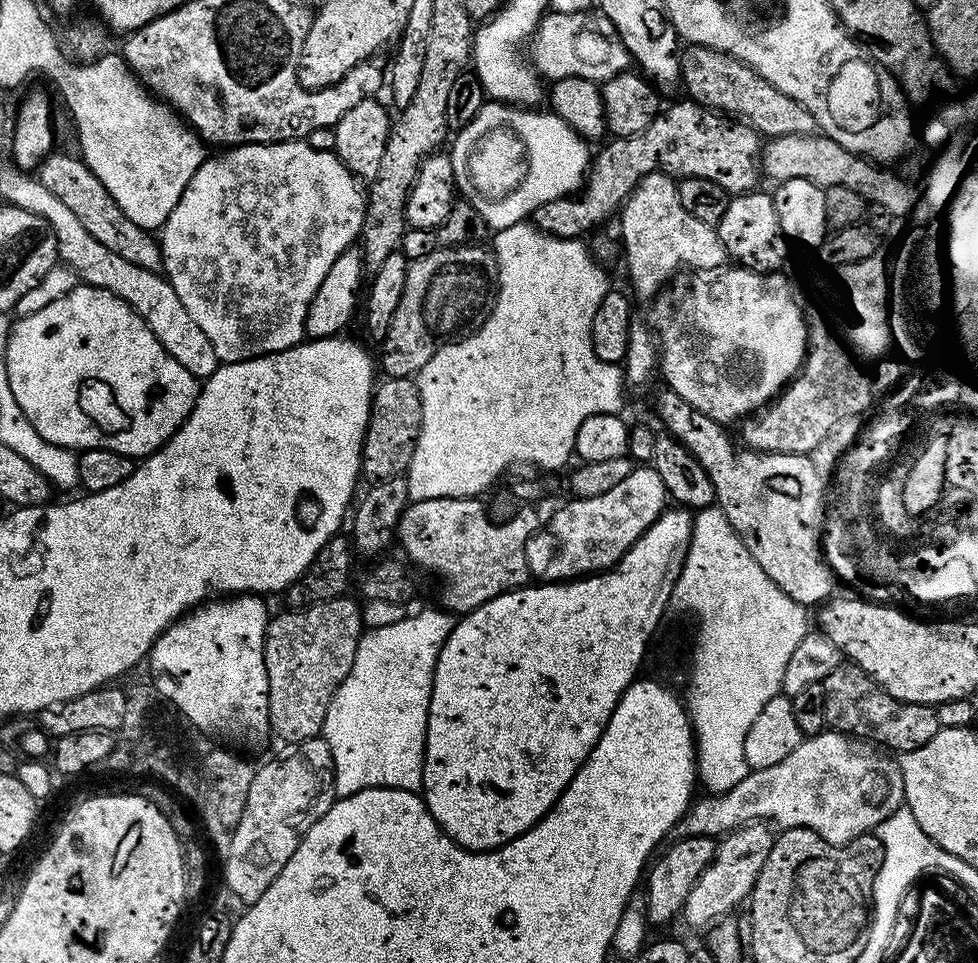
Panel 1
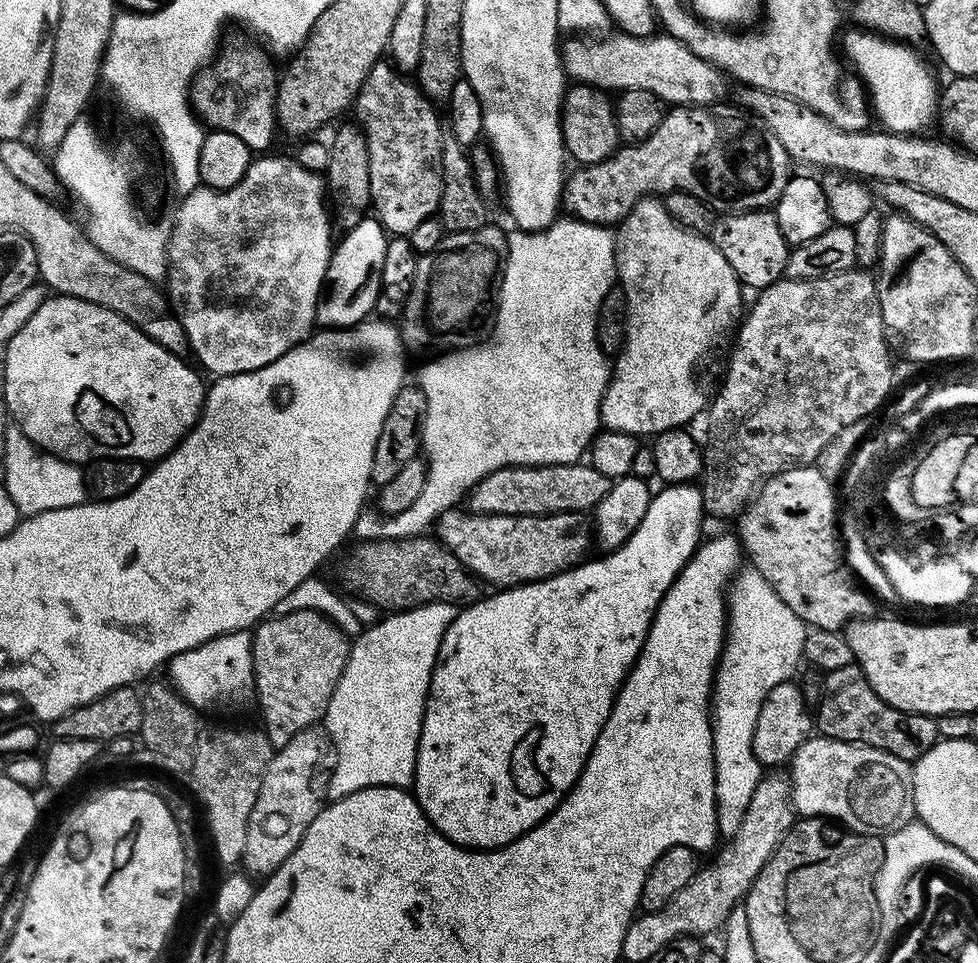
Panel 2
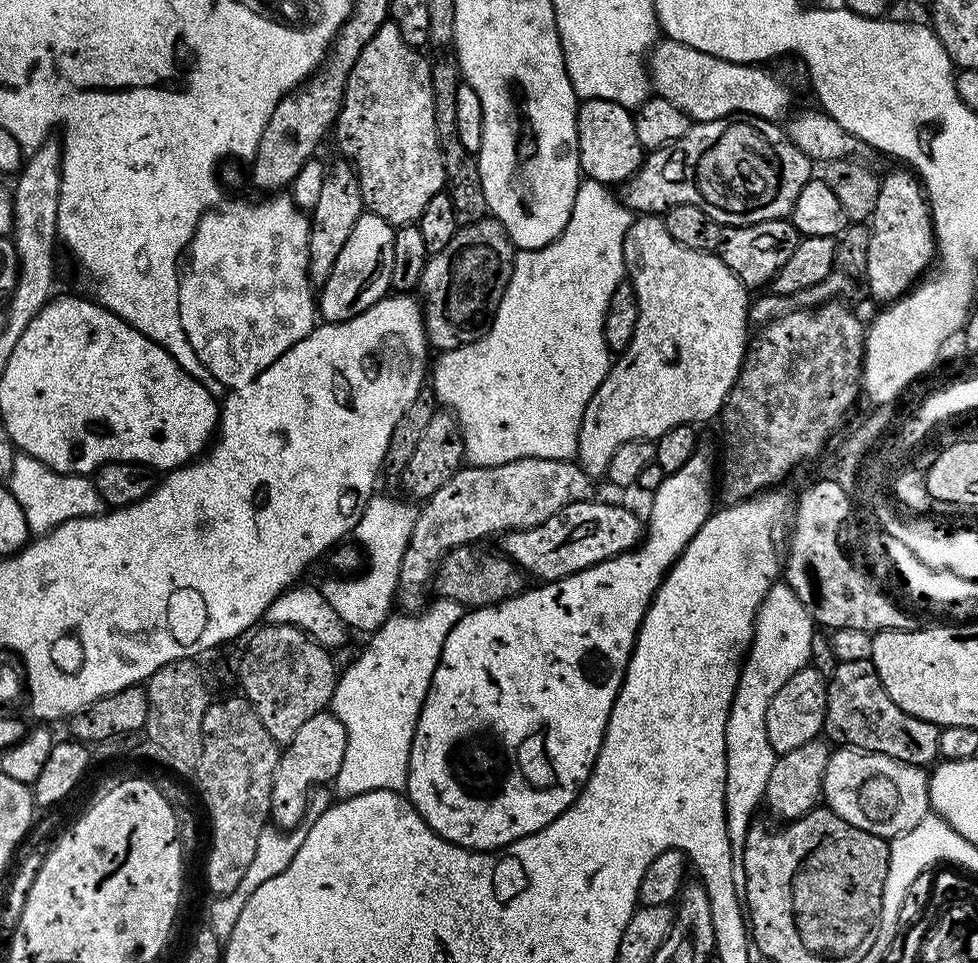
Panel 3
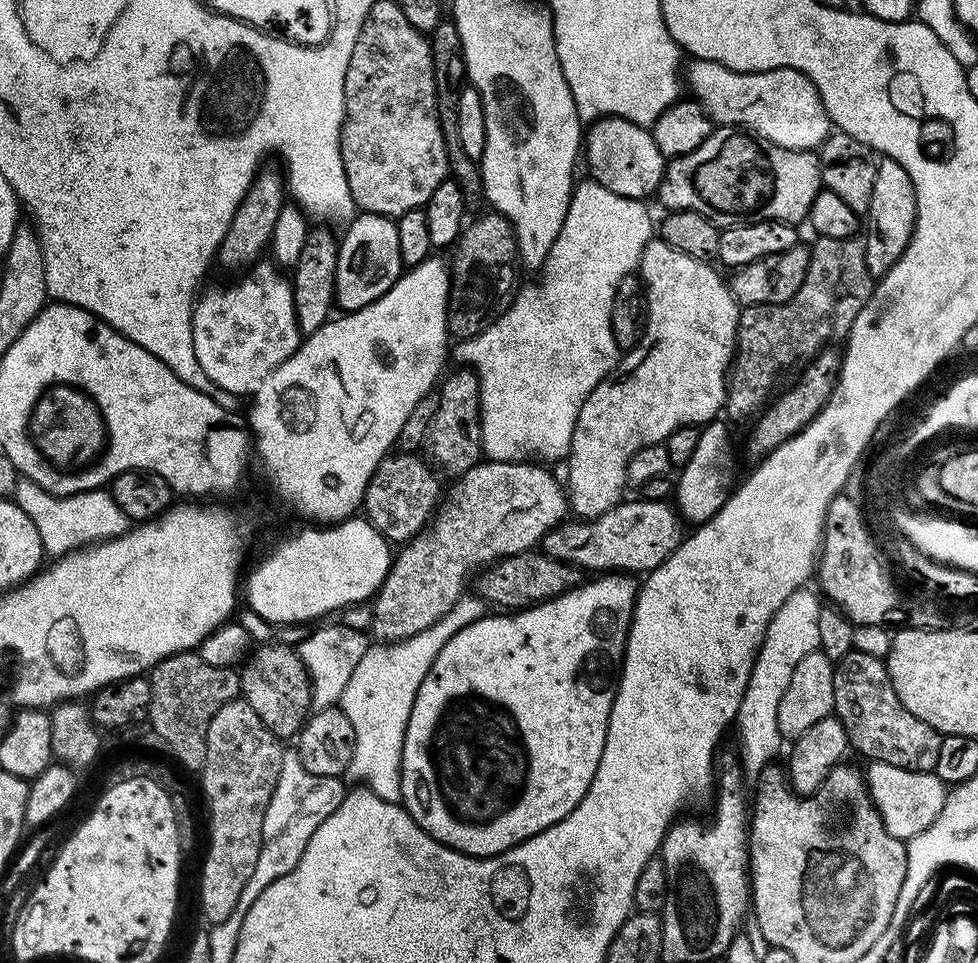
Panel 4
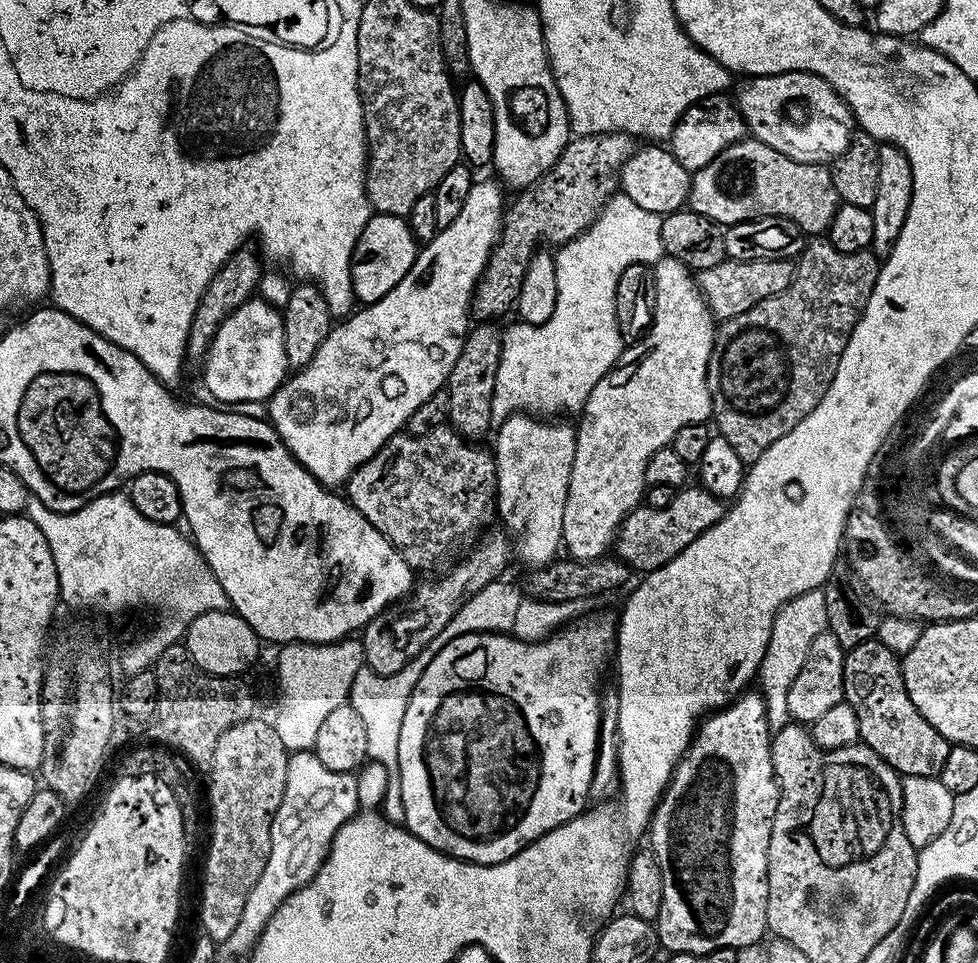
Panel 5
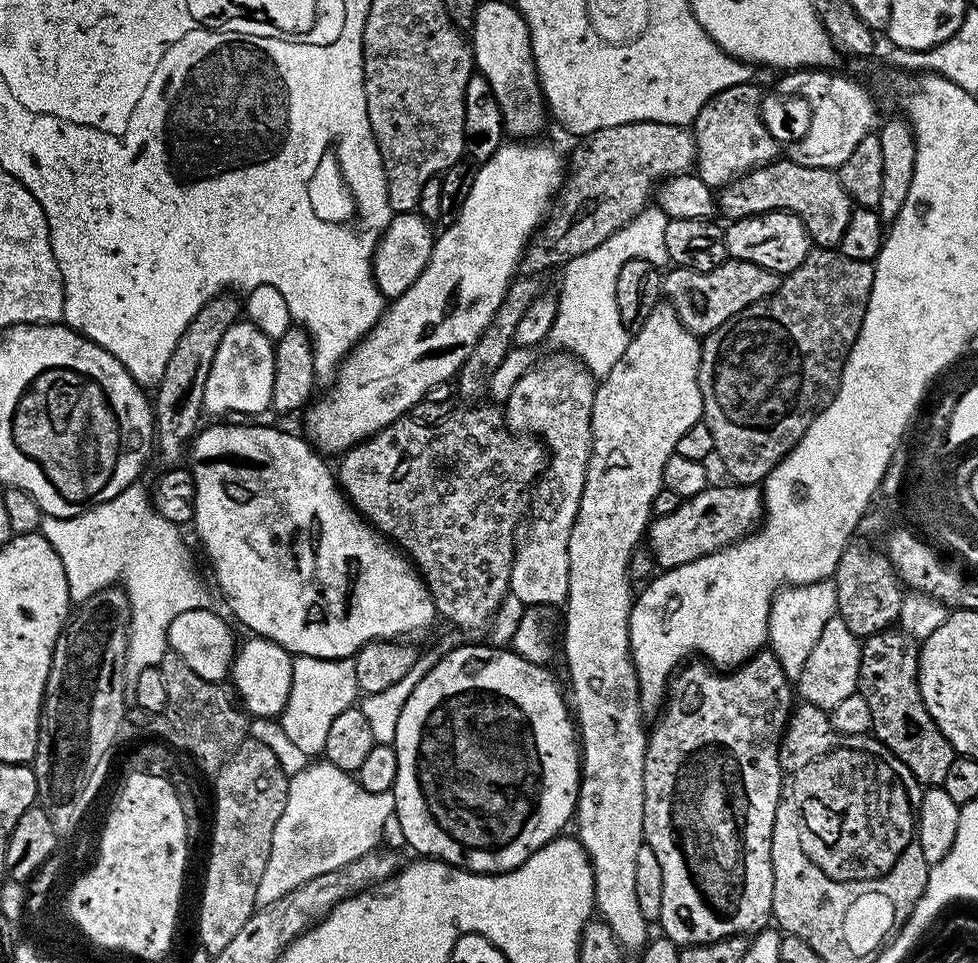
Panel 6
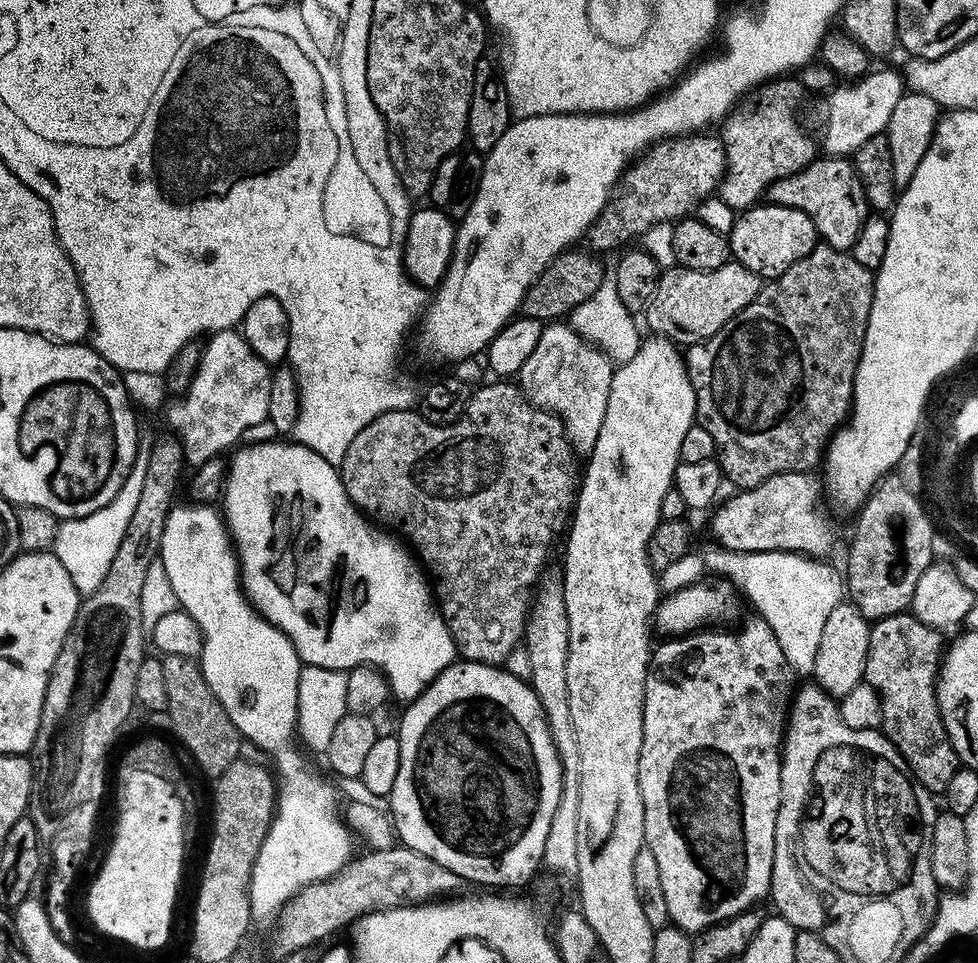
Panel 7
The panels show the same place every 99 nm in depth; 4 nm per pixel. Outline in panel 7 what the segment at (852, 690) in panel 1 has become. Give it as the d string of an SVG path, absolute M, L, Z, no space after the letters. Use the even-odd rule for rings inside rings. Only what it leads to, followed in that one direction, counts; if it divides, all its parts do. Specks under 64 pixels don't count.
M888 617L888 624L883 624L881 620L875 621L870 627L872 660L866 660L863 683L870 685L880 695L882 702L880 728L884 735L898 750L898 754L902 754L918 782L922 782L922 786L926 786L929 792L942 794L950 778L954 778L958 761L936 701L936 675L932 672L932 664L940 664L942 657L936 652L936 640L928 644L928 636L932 636L932 628L929 632L924 632L924 628L920 628L920 622L912 624L912 617L909 620L892 620Z

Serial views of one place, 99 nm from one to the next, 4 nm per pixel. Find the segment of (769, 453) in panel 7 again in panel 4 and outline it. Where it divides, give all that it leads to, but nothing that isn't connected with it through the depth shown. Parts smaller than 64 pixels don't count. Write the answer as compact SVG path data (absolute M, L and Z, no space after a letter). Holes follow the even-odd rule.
M816 236L802 286L785 304L750 306L740 313L736 331L736 355L726 377L727 419L744 420L755 408L763 409L777 391L776 379L795 364L812 360L835 340L843 341L854 318L872 297L874 277L866 266L863 239ZM776 388L776 389L775 389ZM773 391L773 392L772 392ZM772 392L772 393L771 393ZM769 395L769 396L768 396ZM732 419L732 420L731 420Z

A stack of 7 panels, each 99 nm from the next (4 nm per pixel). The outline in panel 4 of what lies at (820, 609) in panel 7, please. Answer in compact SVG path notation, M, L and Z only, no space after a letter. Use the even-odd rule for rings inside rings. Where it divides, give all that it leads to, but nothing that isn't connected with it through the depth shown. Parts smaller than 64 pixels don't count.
M805 586L794 590L794 594L790 594L790 598L786 598L786 602L782 602L778 614L774 614L764 639L764 645L760 647L760 653L756 655L754 670L750 674L746 694L742 698L742 706L738 706L738 714L734 721L734 733L736 732L737 738L740 739L741 766L739 765L739 767L745 773L748 771L752 778L759 777L760 771L777 759L776 755L779 754L780 743L782 743L782 737L778 730L778 702L782 702L782 694L786 694L786 686L790 686L790 677L793 676L798 662L802 662L802 658L806 658L806 654L817 651L820 646L818 614L822 607L822 600L815 591L812 593L810 589L811 587Z

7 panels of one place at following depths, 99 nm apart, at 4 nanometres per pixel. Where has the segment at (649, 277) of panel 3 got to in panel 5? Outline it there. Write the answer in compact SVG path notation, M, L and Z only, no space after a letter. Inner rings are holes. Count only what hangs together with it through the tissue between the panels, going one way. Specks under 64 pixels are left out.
M665 255L654 265L654 286L656 287L656 301L654 302L652 325L649 326L647 333L642 339L637 340L634 344L627 345L621 351L619 363L602 377L598 382L598 386L594 386L594 390L590 390L590 394L586 398L584 407L578 416L580 424L578 423L578 427L576 428L574 470L570 474L570 494L566 502L566 510L562 514L563 547L566 549L566 552L568 548L567 555L573 560L599 560L601 556L605 555L613 547L616 539L616 531L620 529L621 522L644 499L646 491L644 482L646 462L650 462L650 458L654 458L654 454L660 448L669 447L674 434L678 434L678 430L682 430L682 426L705 423L712 414L712 399L710 398L710 390L708 389L708 363L710 362L712 347L716 341L717 321L714 319L712 311L708 309L708 304L704 301L697 277L693 275L685 264L678 262L672 256Z

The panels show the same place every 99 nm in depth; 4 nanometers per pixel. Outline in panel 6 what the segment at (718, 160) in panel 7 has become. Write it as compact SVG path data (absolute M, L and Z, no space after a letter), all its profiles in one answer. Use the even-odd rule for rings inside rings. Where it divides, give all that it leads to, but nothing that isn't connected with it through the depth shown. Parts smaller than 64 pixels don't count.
M647 120L622 126L606 126L593 132L581 144L584 145L573 154L572 160L570 156L570 167L550 215L524 249L524 258L518 265L521 273L540 276L547 268L559 269L574 258L582 258L582 254L590 254L594 246L602 246L602 242L606 242L610 234L622 230L626 222L630 222L642 209L649 207L657 185L673 176L685 175L696 162L696 137L687 127L678 124Z

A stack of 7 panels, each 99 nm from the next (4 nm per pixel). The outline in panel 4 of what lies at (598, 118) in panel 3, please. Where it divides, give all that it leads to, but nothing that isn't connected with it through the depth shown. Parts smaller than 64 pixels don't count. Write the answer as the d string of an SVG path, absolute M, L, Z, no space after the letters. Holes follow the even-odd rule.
M601 116L591 121L586 139L582 144L582 152L588 155L588 172L601 184L605 193L613 196L625 196L635 200L644 200L660 187L666 157L654 142L651 131L645 125L635 124L626 118L617 116Z

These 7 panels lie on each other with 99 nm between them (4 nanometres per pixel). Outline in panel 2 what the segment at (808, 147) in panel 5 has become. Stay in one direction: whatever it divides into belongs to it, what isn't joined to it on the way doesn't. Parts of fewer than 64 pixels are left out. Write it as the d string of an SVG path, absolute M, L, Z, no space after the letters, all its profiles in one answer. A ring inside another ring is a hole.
M617 31L605 44L583 44L583 39L568 38L562 44L562 63L565 73L573 76L573 81L587 84L597 90L650 90L668 106L711 106L721 99L724 92L725 73L715 64L695 56L687 46L667 34L650 36L630 36L627 32Z

